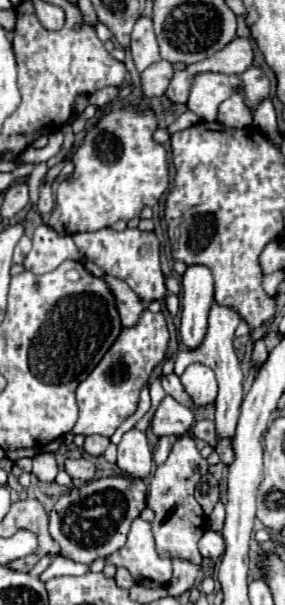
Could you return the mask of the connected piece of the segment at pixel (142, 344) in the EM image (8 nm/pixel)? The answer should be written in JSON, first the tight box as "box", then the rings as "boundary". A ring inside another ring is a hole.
{"box":[61,309,169,445],"boundary":[[[145,309],[139,323],[135,327],[125,327],[101,359],[101,363],[91,371],[91,375],[79,383],[77,387],[77,403],[79,403],[79,419],[75,427],[61,437],[63,445],[71,445],[75,435],[105,435],[111,437],[115,429],[135,413],[139,405],[139,393],[143,385],[149,385],[149,377],[153,369],[167,359],[169,351],[169,329],[163,313],[151,313]]]}

